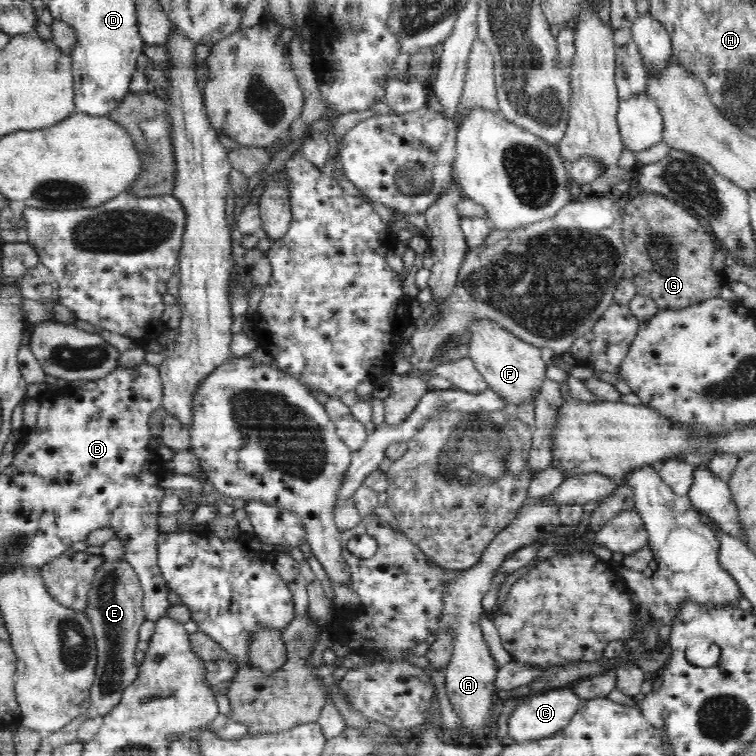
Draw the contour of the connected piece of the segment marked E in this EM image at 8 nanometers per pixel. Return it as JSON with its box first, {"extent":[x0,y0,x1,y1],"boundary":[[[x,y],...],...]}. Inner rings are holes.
{"extent":[85,559,146,715],"boundary":[[[124,559],[105,560],[104,564],[96,570],[94,580],[90,584],[90,592],[88,592],[88,604],[86,604],[85,616],[90,620],[94,629],[96,639],[97,664],[95,670],[95,678],[89,690],[92,711],[96,715],[108,714],[114,706],[120,702],[125,688],[128,688],[136,677],[139,670],[134,663],[134,653],[136,652],[136,644],[138,644],[138,630],[142,623],[146,620],[143,606],[143,588],[134,570],[134,567]]]}

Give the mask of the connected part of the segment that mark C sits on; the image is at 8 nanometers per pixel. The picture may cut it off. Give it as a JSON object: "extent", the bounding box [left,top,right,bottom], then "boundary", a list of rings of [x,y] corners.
{"extent":[507,686,583,743],"boundary":[[[567,686],[543,693],[531,693],[526,698],[521,699],[511,713],[507,720],[507,732],[518,743],[534,742],[538,739],[551,737],[567,726],[582,702],[583,699]]]}

